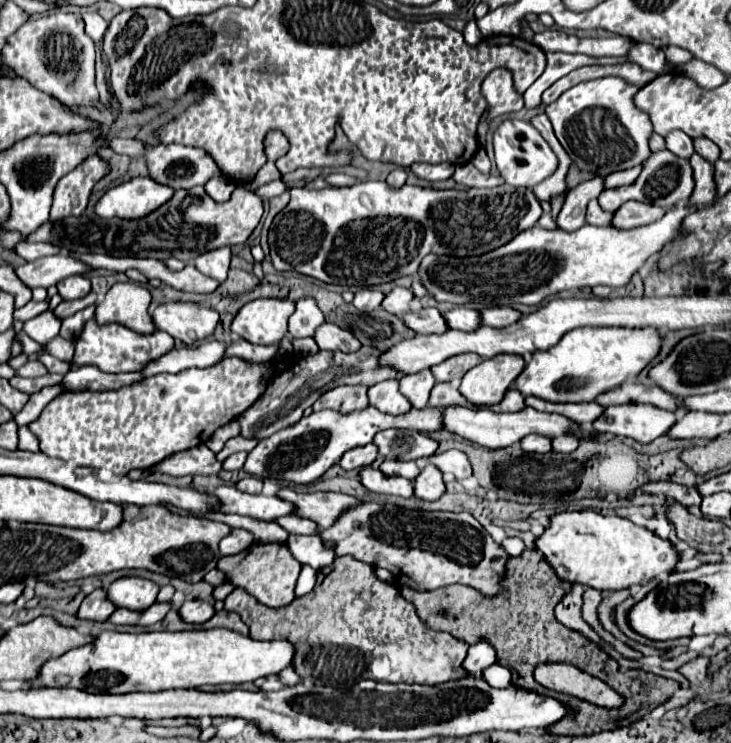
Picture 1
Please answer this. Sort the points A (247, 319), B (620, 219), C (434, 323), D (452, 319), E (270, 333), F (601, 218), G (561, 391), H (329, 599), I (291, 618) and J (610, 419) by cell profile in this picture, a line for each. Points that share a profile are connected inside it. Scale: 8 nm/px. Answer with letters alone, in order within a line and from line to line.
A E
B
C
D
F
G
H I
J

